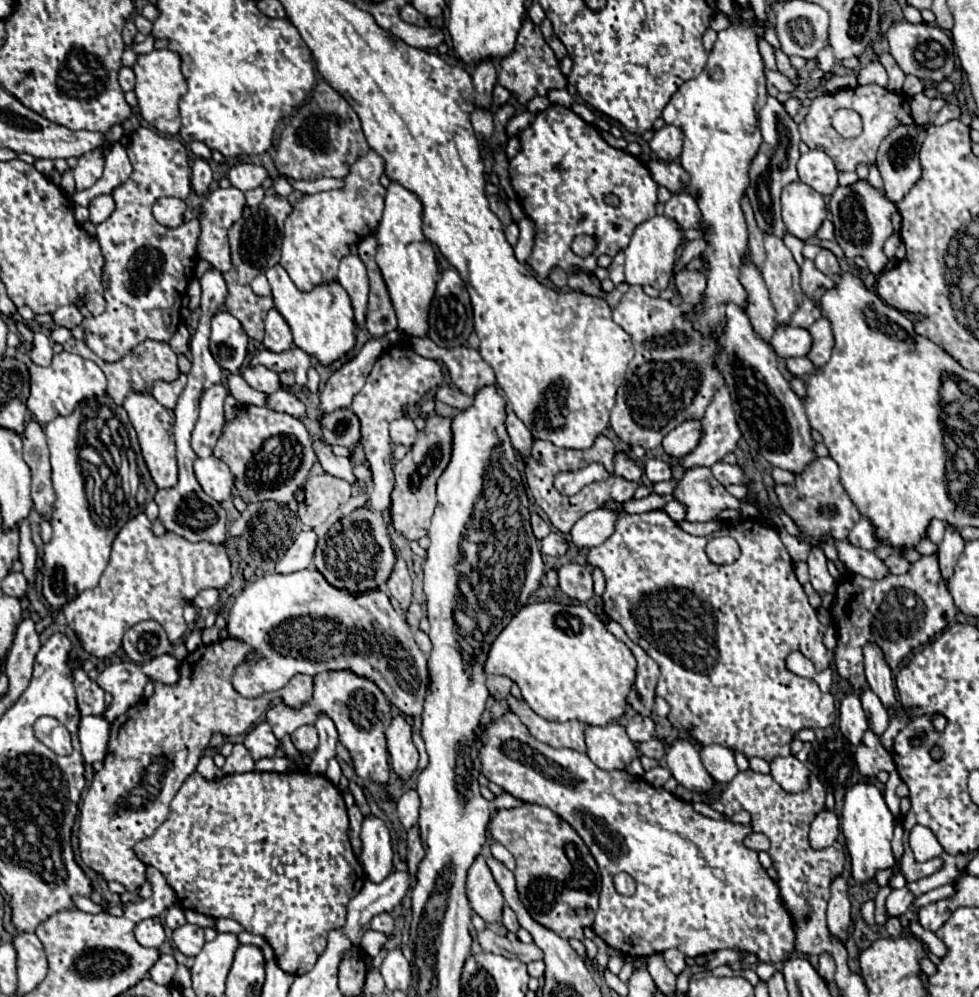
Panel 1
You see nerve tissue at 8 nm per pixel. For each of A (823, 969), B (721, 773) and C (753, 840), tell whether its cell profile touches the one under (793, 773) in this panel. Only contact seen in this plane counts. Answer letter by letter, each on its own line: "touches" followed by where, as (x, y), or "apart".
A: apart
B: apart
C: apart

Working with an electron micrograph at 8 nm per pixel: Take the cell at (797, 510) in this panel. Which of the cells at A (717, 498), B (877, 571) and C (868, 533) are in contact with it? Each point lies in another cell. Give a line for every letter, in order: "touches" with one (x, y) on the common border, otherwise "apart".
A: apart
B: touches (835, 539)
C: touches (851, 528)

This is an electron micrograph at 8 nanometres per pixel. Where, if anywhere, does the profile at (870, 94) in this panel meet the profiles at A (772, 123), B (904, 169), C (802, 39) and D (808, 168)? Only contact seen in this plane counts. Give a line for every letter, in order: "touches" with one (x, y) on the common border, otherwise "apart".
A: touches (799, 133)
B: touches (886, 136)
C: apart
D: touches (828, 156)

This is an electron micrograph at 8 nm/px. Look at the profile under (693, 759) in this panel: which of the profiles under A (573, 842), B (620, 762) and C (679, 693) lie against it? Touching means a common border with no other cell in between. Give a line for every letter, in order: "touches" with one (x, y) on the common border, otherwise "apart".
A: apart
B: apart
C: touches (692, 740)

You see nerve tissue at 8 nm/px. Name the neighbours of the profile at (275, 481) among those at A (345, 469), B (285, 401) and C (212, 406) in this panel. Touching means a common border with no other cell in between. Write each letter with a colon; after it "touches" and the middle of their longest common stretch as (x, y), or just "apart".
A: touches (314, 450)
B: touches (282, 412)
C: touches (218, 438)

